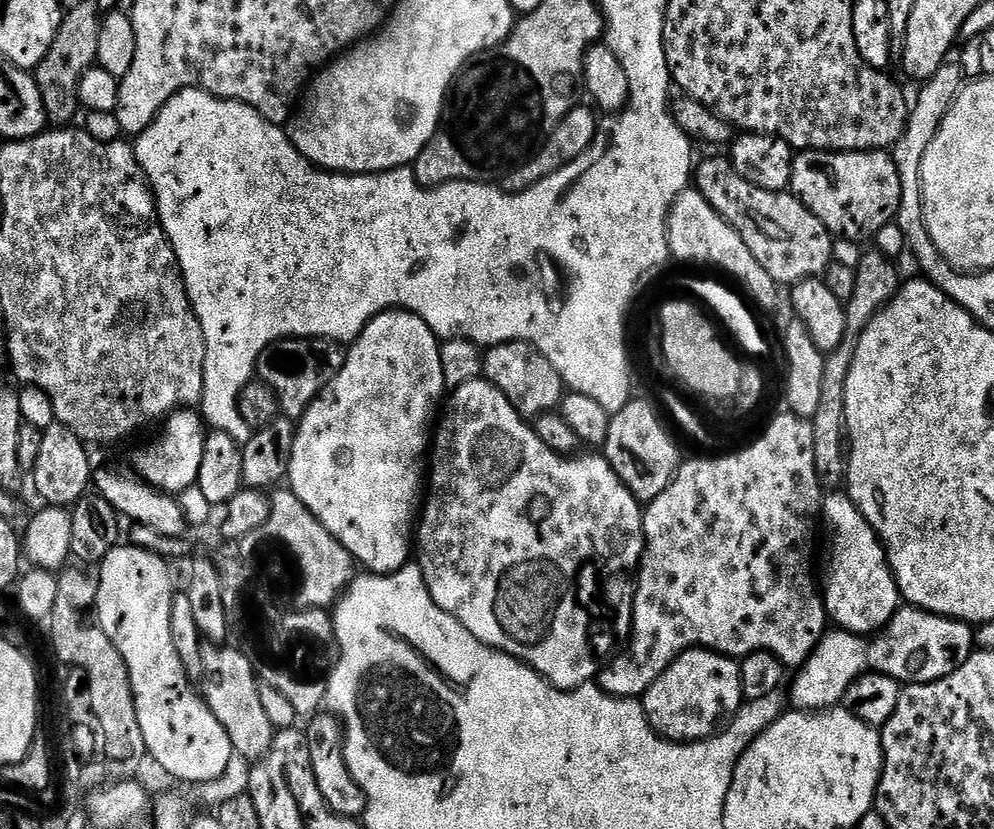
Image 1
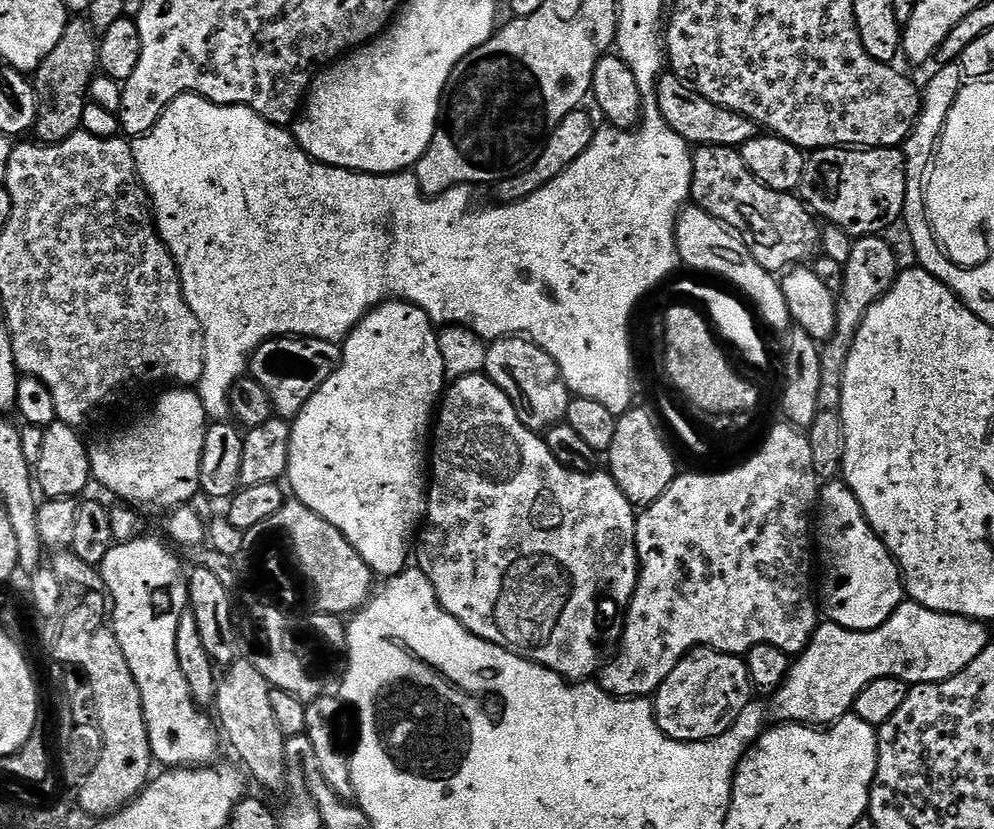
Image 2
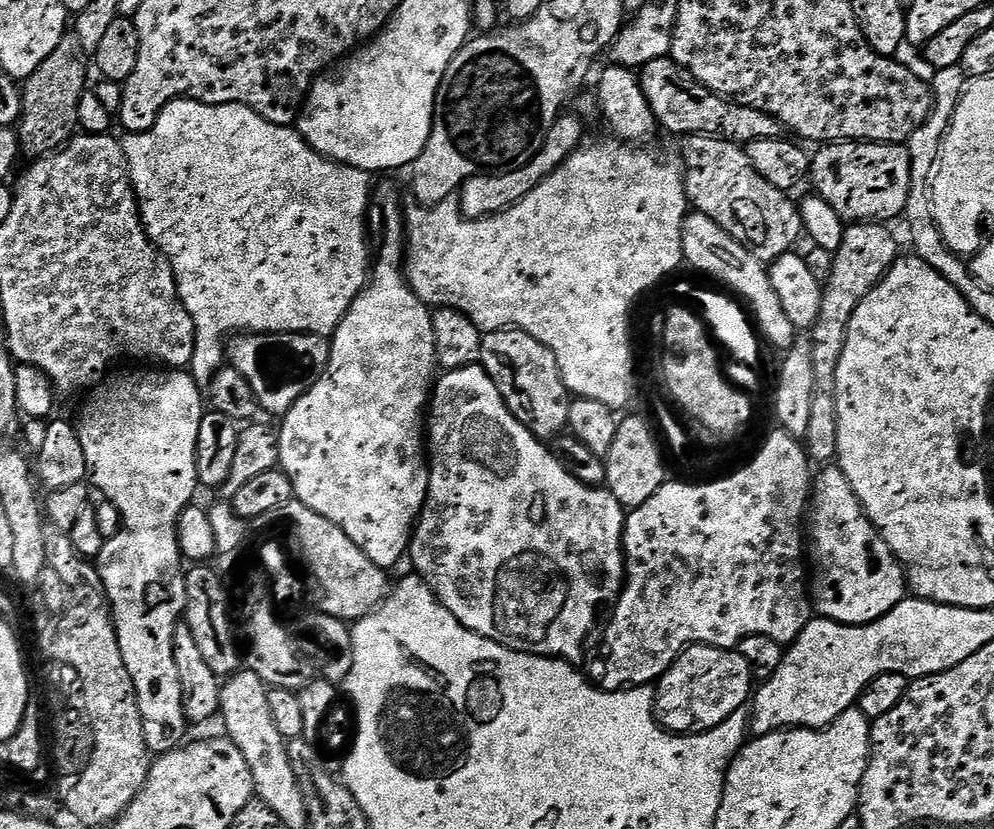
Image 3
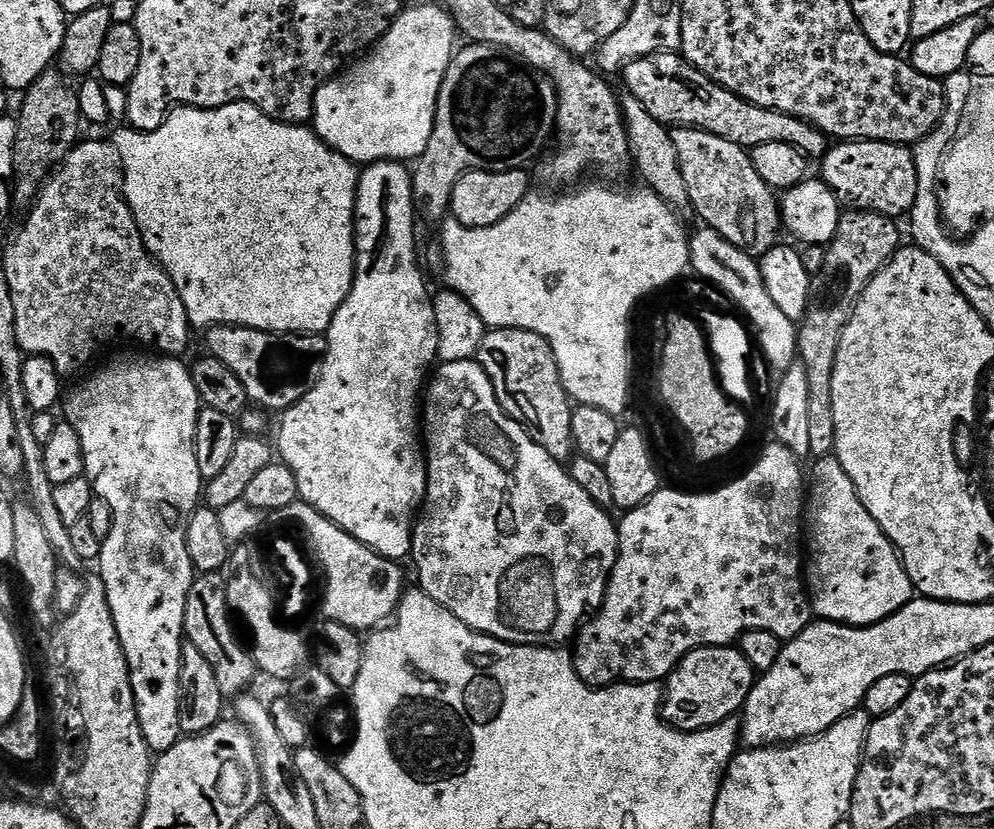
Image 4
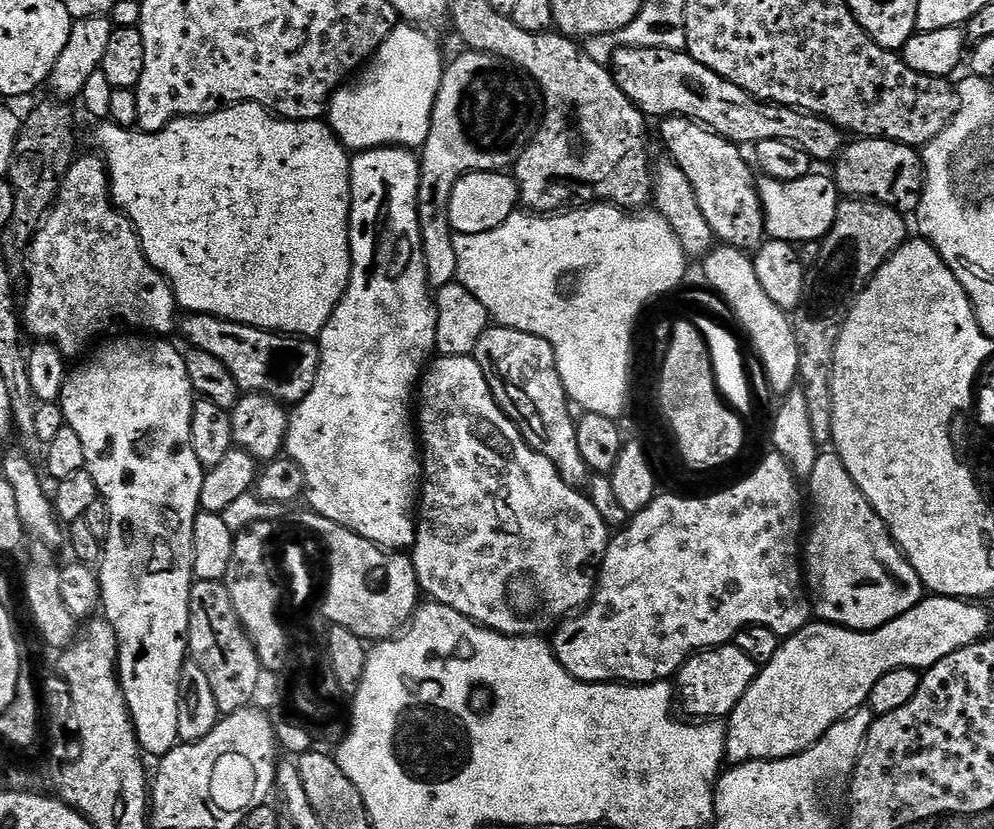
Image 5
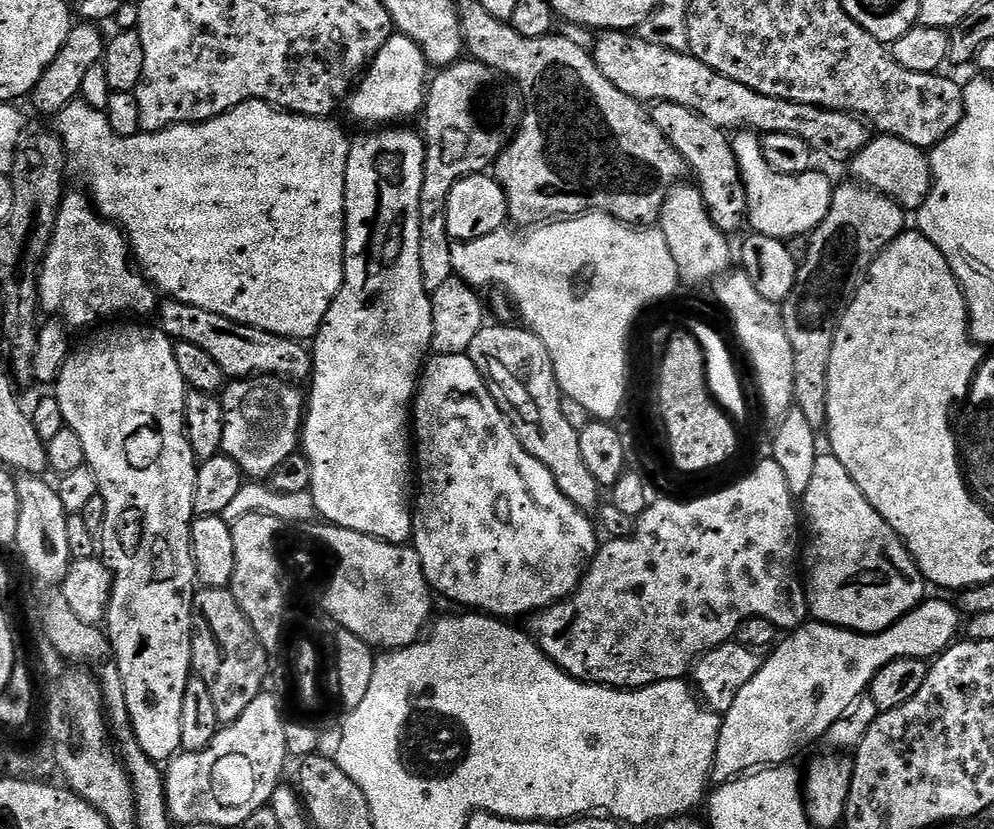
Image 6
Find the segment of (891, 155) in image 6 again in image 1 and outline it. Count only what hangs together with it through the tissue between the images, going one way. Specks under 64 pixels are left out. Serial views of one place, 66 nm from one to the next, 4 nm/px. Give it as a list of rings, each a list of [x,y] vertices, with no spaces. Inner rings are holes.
[[[804,150],[792,161],[792,183],[790,191],[797,196],[826,226],[833,237],[842,240],[854,240],[865,242],[871,238],[879,237],[880,232],[887,224],[895,221],[900,203],[902,202],[902,178],[898,174],[898,166],[893,162],[891,155],[884,150],[873,150],[870,152],[814,152]]]

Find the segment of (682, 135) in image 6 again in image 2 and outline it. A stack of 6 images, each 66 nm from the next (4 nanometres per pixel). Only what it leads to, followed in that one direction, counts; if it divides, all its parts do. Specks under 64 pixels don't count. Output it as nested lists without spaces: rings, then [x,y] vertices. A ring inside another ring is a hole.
[[[705,144],[693,151],[690,200],[695,207],[706,210],[706,214],[735,232],[758,266],[773,274],[803,265],[817,251],[822,240],[813,213],[799,195],[770,190],[770,186],[758,182],[735,148]]]

